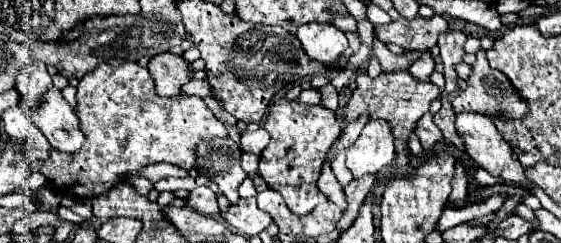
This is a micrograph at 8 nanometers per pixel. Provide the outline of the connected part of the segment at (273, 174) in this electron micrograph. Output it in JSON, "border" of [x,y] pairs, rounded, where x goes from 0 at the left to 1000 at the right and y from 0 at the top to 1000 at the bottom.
{"border":[[[501,403],[480,444],[472,535],[483,551],[483,584],[465,634],[462,724],[476,749],[480,774],[504,807],[512,856],[522,881],[547,889],[565,840],[583,823],[565,774],[565,724],[583,617],[608,543],[604,486],[597,477],[597,461],[576,436],[551,436],[537,428],[533,412]]]}

